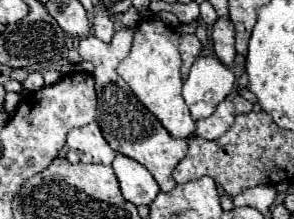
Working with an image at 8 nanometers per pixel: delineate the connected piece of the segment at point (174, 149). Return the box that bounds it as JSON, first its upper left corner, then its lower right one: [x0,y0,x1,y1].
[79,18,187,192]

